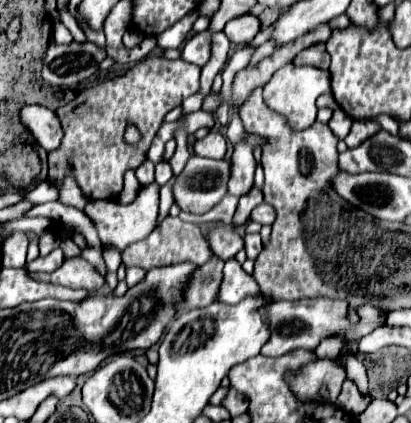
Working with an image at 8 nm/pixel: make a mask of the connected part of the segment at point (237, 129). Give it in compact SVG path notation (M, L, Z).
M234 106L231 109L232 121L227 126L226 138L235 146L244 137L244 128L238 115L239 107Z

